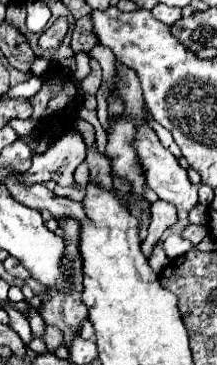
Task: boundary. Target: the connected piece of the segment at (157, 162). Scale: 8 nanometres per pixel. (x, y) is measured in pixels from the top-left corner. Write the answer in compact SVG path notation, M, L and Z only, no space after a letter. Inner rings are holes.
M140 127L138 129L138 141L136 141L136 151L140 155L140 163L142 167L146 167L146 179L148 179L148 187L162 199L172 203L178 211L192 211L198 205L198 189L196 185L190 183L186 169L178 163L178 159L162 147L160 139L156 137L156 133L152 129Z

